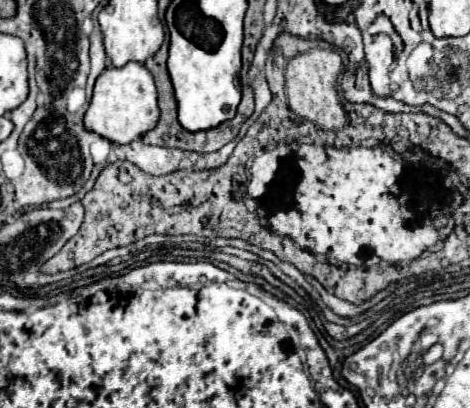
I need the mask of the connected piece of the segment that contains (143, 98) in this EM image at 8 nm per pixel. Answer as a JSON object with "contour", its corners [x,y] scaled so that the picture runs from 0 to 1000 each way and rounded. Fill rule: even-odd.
{"contour":[[[268,154],[264,164],[221,169],[204,203],[191,262],[179,287],[179,306],[187,321],[200,321],[226,336],[238,350],[277,350],[336,301],[340,267],[332,248],[332,208],[319,169],[306,154]]]}

